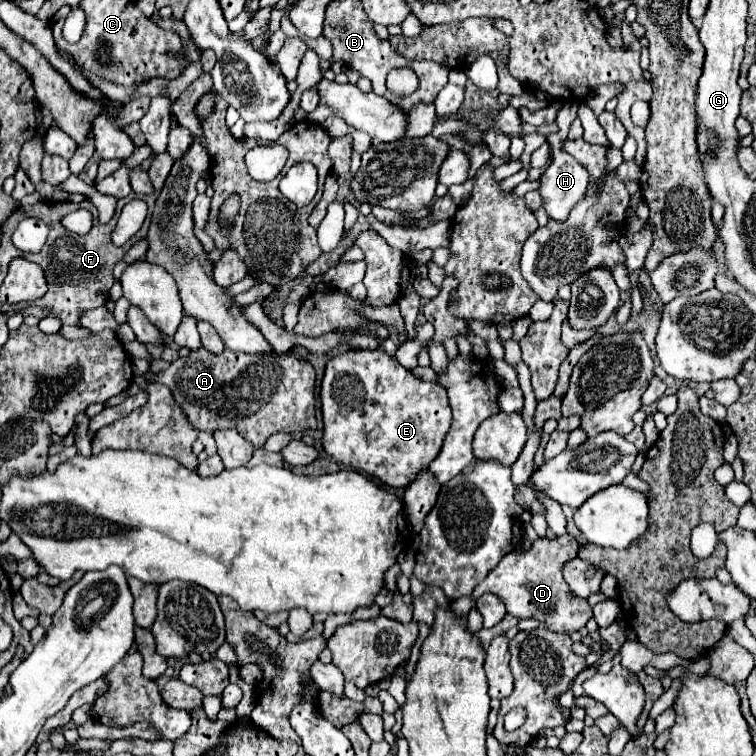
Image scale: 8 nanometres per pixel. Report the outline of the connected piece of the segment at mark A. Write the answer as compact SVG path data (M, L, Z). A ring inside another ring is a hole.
M197 348L197 350L193 350L187 358L177 358L177 360L173 360L171 366L169 366L167 370L159 372L157 376L153 376L151 372L147 372L147 382L161 382L161 384L169 386L171 392L173 392L173 396L175 396L175 400L177 400L177 404L179 404L179 406L183 408L183 412L189 416L189 422L193 424L195 430L209 430L209 432L215 432L215 430L219 430L219 428L235 428L235 430L239 430L241 436L243 436L245 440L249 440L255 448L263 448L265 440L267 440L271 434L275 434L275 432L305 432L305 430L315 430L315 426L317 426L317 424L315 424L315 394L313 394L313 390L315 390L315 370L313 370L313 366L311 366L305 358L295 356L293 352L289 352L289 354L233 354L233 350L227 350L227 348L225 348L221 354L213 354L213 352L205 350L205 348Z

